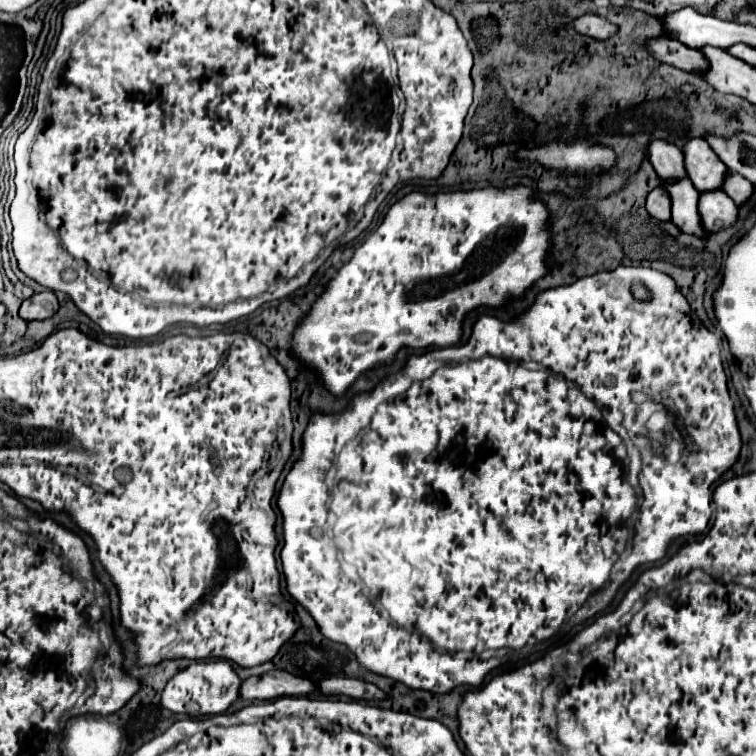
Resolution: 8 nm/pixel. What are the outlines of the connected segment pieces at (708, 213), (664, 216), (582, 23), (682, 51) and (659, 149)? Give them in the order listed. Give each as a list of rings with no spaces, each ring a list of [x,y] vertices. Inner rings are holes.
[[[720,189],[712,191],[712,193],[702,193],[698,211],[702,217],[704,229],[710,233],[722,231],[722,229],[734,225],[738,219],[736,203],[728,195],[724,195]]]
[[[656,187],[646,199],[646,209],[654,219],[670,221],[670,195],[668,195],[668,191],[664,187]]]
[[[582,15],[576,19],[574,27],[578,33],[594,37],[594,39],[610,39],[618,31],[618,27],[614,23],[610,23],[604,17],[598,17],[598,15]]]
[[[668,37],[654,39],[654,43],[650,43],[650,53],[658,61],[674,65],[682,71],[702,71],[704,73],[710,69],[710,63],[702,51],[690,49],[676,39],[668,39]]]
[[[662,141],[652,143],[648,159],[662,181],[680,181],[688,177],[682,151],[670,143],[662,143]]]

